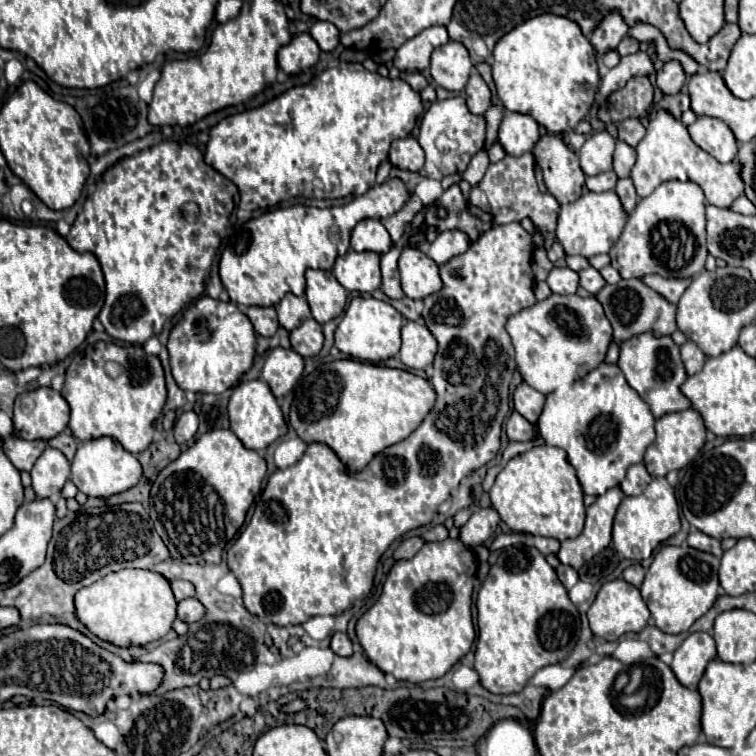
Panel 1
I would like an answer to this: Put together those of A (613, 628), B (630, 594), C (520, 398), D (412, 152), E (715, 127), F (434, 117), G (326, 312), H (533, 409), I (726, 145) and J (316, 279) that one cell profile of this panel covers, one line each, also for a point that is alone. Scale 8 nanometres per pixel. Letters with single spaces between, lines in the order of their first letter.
A B
C H
D
E I
F
G J

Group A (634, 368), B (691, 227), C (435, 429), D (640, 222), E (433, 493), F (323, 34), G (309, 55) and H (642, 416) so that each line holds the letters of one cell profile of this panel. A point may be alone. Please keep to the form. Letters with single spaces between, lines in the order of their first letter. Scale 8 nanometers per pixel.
A
B D
C E
F
G
H

